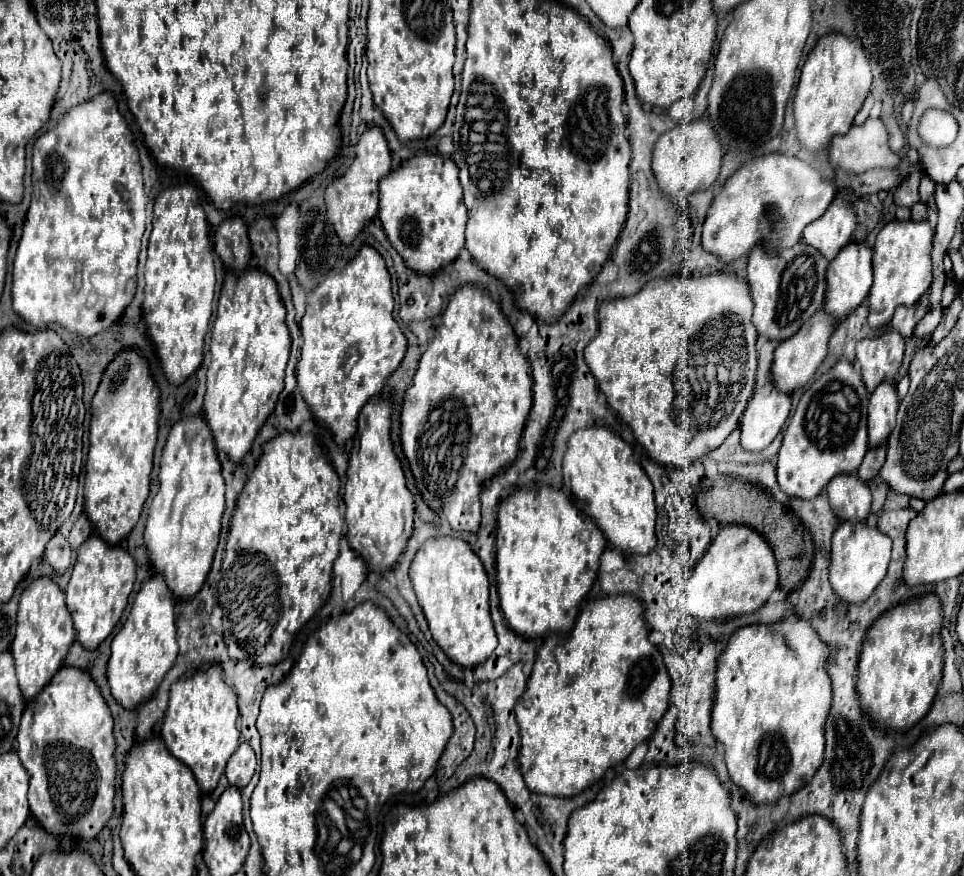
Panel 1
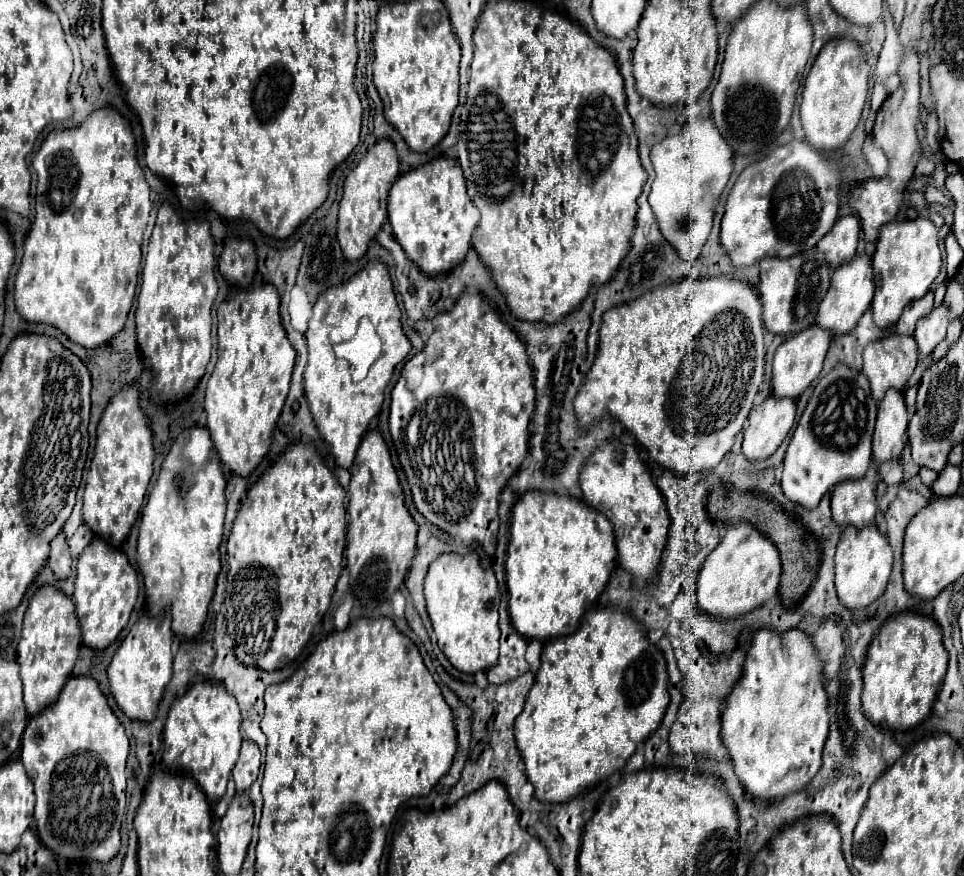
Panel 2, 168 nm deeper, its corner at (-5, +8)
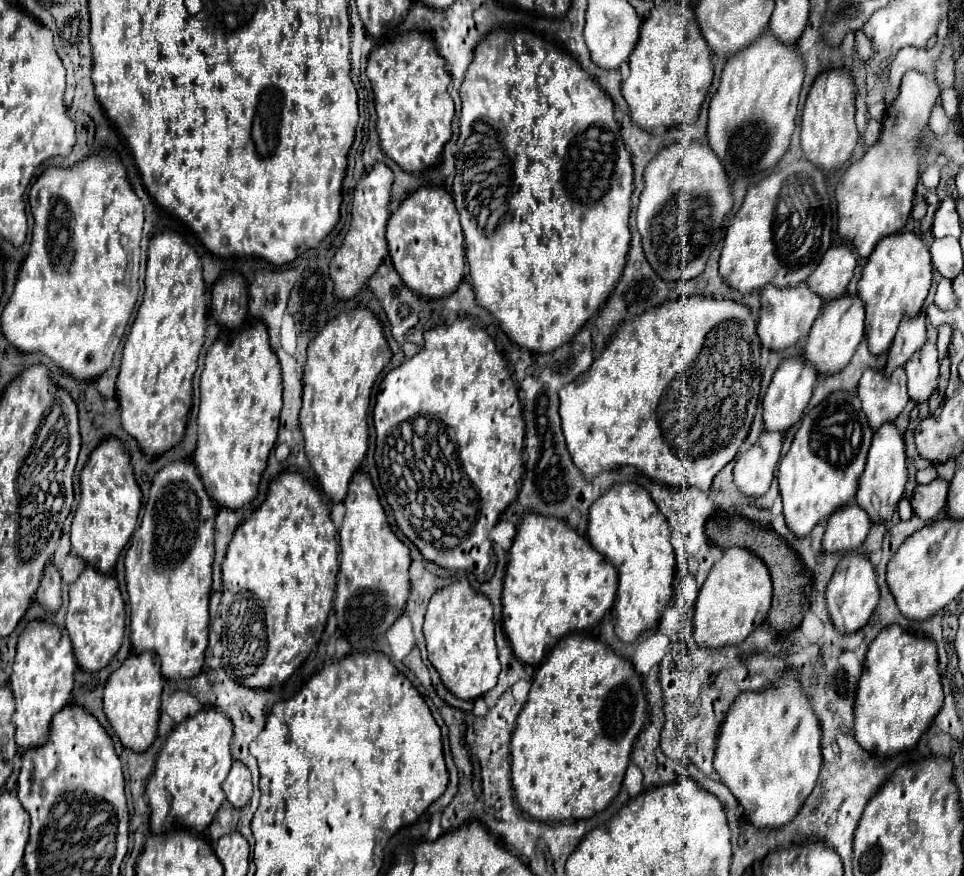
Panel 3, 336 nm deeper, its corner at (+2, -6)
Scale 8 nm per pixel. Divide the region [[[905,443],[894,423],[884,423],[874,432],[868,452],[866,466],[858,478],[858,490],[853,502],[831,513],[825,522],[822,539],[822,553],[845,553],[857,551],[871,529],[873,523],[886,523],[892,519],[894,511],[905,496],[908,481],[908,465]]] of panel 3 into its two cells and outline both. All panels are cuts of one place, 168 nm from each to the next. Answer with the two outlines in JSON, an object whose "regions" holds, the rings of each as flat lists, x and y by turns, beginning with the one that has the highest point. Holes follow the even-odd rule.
{"regions":[[[884,423,874,432,868,452,866,466,858,478,858,490,855,502,865,510,871,523,886,523,892,519,894,511,905,496,908,481,908,465,905,443,894,423]],[[853,501,831,513,825,522,822,539,822,553,845,553,857,551,871,529,873,523,865,510]]]}

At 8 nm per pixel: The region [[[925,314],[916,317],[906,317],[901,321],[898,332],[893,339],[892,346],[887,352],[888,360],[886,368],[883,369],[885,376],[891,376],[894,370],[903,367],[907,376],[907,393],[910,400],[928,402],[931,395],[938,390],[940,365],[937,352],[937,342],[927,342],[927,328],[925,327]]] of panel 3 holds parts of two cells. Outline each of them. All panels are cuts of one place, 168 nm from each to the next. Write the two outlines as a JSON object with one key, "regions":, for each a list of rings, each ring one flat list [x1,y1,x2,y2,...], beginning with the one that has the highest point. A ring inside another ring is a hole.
{"regions":[[[924,313,916,317,903,318,892,346,887,352,887,365,883,369,885,376,891,376,894,370,905,366,912,355,915,355,916,351,920,351,921,347,927,343,925,322]],[[927,342,903,366,910,400,928,402,938,390,940,365,937,342]]]}

